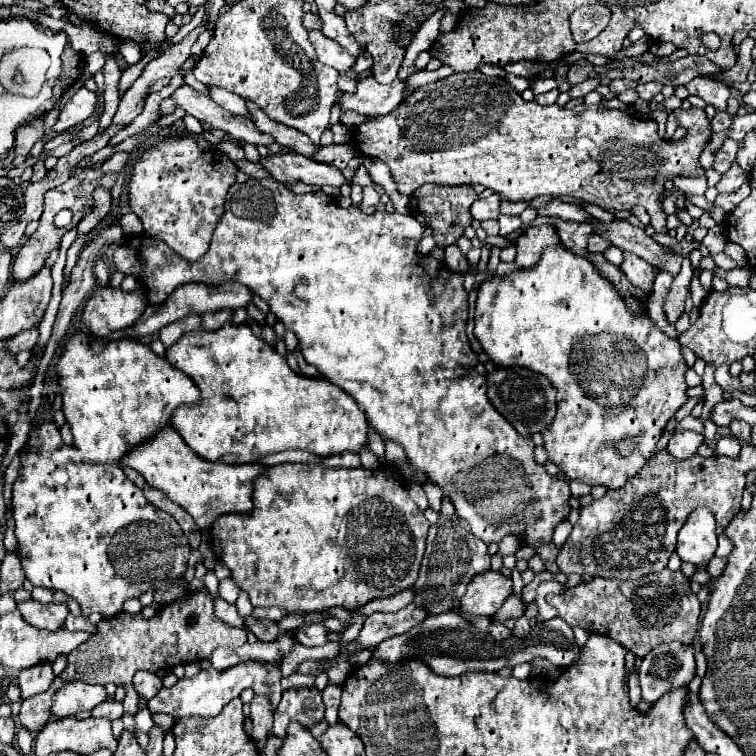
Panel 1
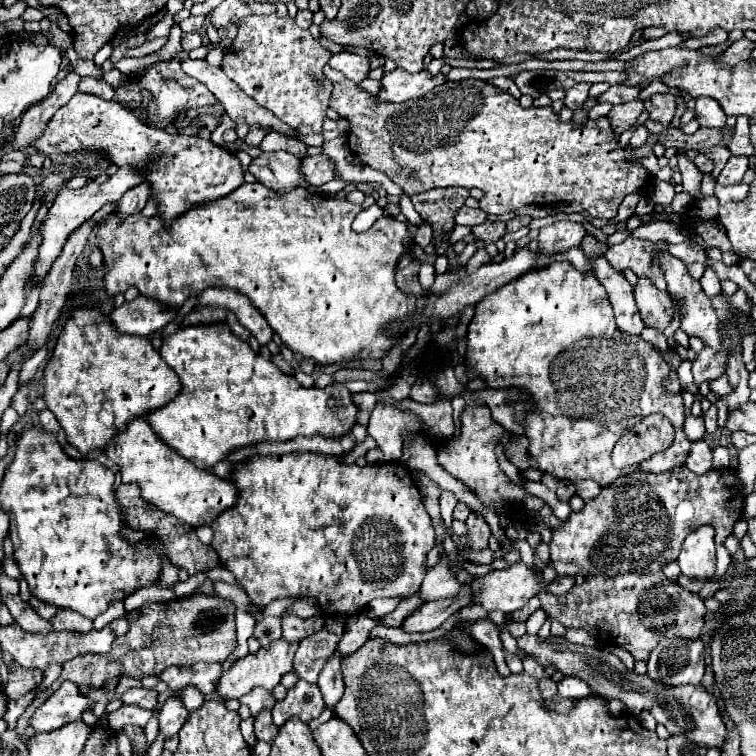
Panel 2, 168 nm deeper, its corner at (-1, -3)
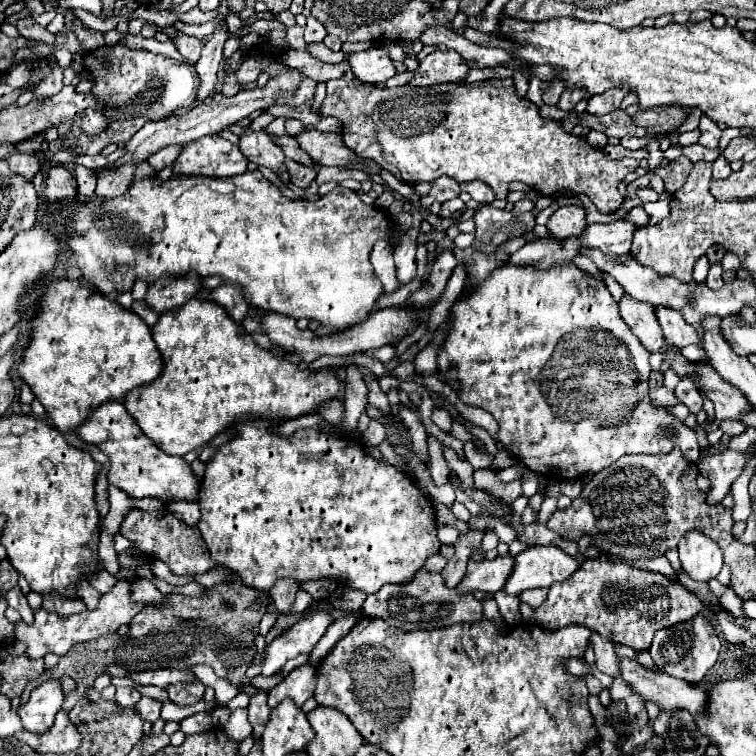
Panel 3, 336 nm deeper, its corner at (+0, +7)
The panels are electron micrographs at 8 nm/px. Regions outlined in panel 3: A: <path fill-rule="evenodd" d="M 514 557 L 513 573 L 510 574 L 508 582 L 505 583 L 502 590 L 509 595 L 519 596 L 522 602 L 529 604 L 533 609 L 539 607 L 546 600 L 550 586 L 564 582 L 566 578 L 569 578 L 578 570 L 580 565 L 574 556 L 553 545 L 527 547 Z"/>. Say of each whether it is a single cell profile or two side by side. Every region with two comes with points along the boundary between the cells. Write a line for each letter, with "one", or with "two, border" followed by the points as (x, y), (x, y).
A: two, border (549, 588), (528, 588), (518, 595)

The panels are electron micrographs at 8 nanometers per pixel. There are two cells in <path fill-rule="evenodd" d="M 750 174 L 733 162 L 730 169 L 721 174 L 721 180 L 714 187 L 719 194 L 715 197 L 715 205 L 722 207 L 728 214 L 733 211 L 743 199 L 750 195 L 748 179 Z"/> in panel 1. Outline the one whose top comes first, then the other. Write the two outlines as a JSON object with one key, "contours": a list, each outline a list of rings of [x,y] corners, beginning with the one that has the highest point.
{"contours":[[[[733,162],[730,169],[721,174],[721,180],[714,187],[717,188],[719,194],[731,193],[737,191],[744,183],[748,183],[749,177],[750,174],[747,171],[743,171],[739,167],[739,163]]],[[[744,183],[741,185],[737,191],[726,193],[726,194],[718,194],[715,197],[715,205],[722,207],[726,213],[728,214],[730,211],[733,211],[743,199],[747,198],[750,195],[750,185],[748,183]]]]}

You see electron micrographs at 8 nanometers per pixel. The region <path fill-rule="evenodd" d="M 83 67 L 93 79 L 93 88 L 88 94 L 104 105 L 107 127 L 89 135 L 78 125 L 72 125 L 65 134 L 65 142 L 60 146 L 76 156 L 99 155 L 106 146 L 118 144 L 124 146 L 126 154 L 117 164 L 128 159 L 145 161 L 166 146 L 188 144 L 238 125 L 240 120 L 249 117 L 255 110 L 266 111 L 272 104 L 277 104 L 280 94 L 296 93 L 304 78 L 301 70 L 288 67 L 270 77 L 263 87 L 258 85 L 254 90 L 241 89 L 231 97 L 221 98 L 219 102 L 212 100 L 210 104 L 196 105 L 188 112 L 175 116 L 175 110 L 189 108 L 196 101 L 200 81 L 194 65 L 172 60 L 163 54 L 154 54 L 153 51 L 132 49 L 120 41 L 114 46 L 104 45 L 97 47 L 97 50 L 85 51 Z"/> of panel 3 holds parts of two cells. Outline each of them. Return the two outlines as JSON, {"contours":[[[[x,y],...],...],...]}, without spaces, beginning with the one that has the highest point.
{"contours":[[[[119,42],[114,46],[97,47],[84,52],[83,67],[93,79],[93,88],[88,94],[104,105],[107,127],[97,134],[85,134],[78,125],[72,125],[60,146],[75,156],[99,155],[110,144],[123,146],[145,123],[163,120],[179,108],[189,108],[196,101],[200,81],[194,65],[172,60],[163,54],[154,54],[145,49],[132,49]]],[[[288,67],[285,71],[270,77],[263,87],[258,85],[254,90],[241,89],[231,97],[221,98],[219,102],[212,100],[210,104],[196,105],[188,112],[179,114],[179,116],[171,114],[171,116],[163,118],[163,120],[147,122],[139,132],[134,134],[133,139],[129,139],[129,142],[123,145],[126,154],[117,161],[117,164],[124,163],[128,159],[145,161],[152,154],[156,154],[157,151],[161,151],[161,148],[166,146],[188,144],[188,142],[197,141],[207,135],[217,134],[232,125],[238,125],[237,123],[240,120],[249,117],[255,110],[266,111],[272,104],[277,104],[280,94],[296,93],[303,78],[304,75],[301,70]]]]}

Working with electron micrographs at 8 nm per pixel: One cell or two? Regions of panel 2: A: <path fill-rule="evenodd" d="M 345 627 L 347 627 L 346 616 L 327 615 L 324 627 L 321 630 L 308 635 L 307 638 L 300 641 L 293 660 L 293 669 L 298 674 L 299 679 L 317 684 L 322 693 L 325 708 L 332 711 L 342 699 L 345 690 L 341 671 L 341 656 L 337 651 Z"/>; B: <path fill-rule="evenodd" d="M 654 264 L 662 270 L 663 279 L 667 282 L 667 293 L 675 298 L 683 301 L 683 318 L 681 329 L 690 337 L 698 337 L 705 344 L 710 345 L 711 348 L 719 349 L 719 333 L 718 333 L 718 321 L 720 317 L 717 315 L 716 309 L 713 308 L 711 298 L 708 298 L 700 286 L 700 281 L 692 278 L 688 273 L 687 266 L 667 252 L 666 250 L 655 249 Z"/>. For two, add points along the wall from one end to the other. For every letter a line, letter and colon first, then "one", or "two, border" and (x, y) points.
A: two, border (336, 650), (323, 665), (319, 672), (317, 683)
B: one

